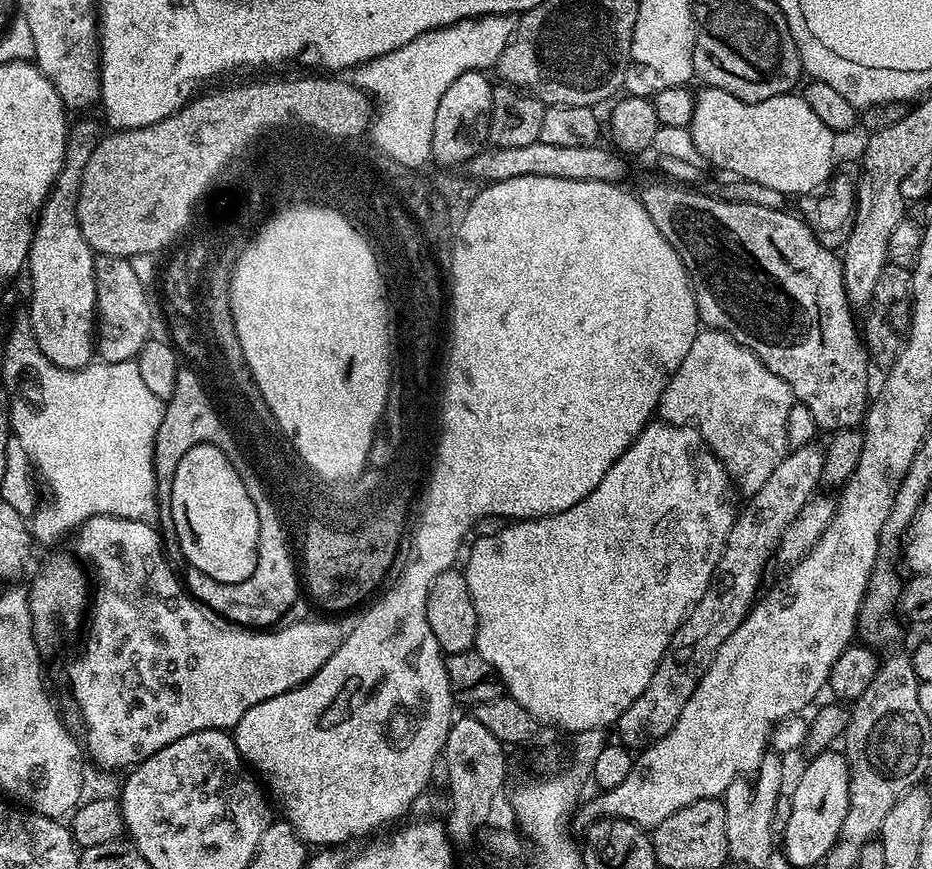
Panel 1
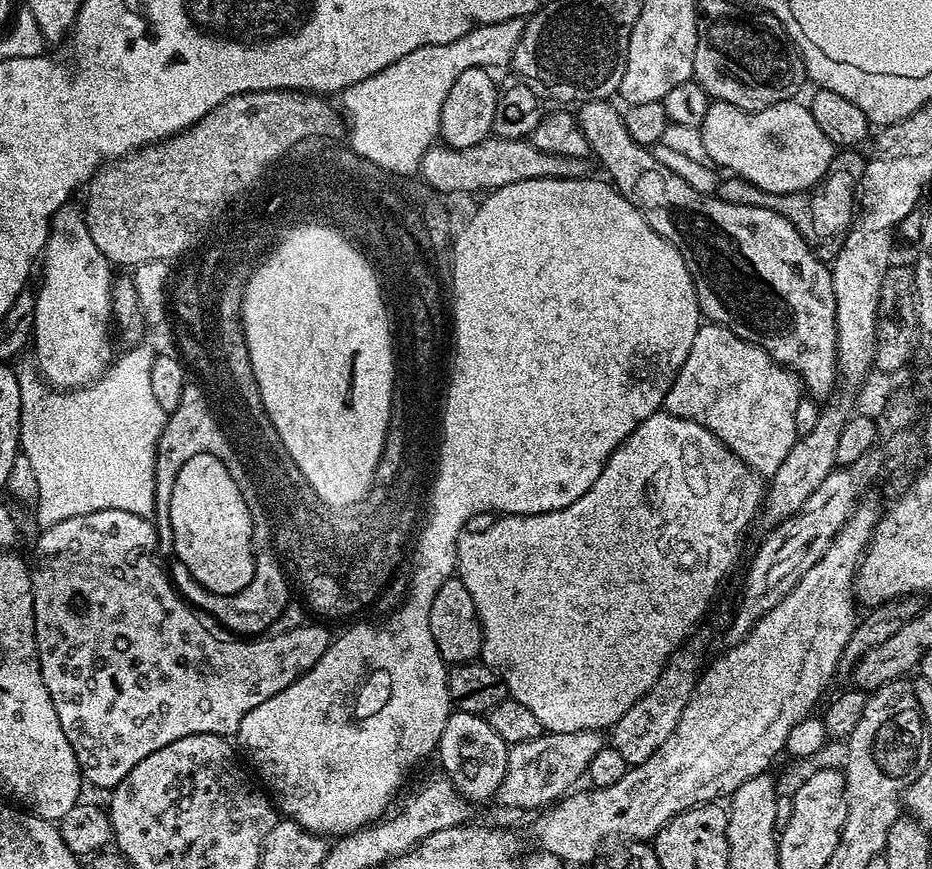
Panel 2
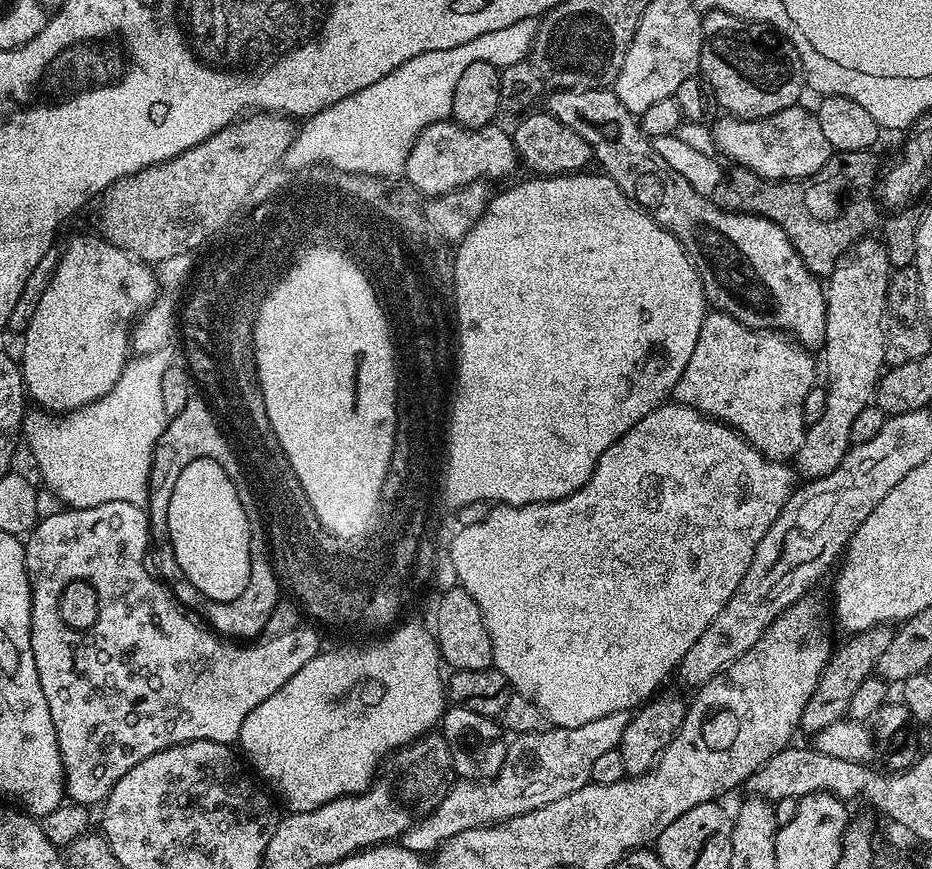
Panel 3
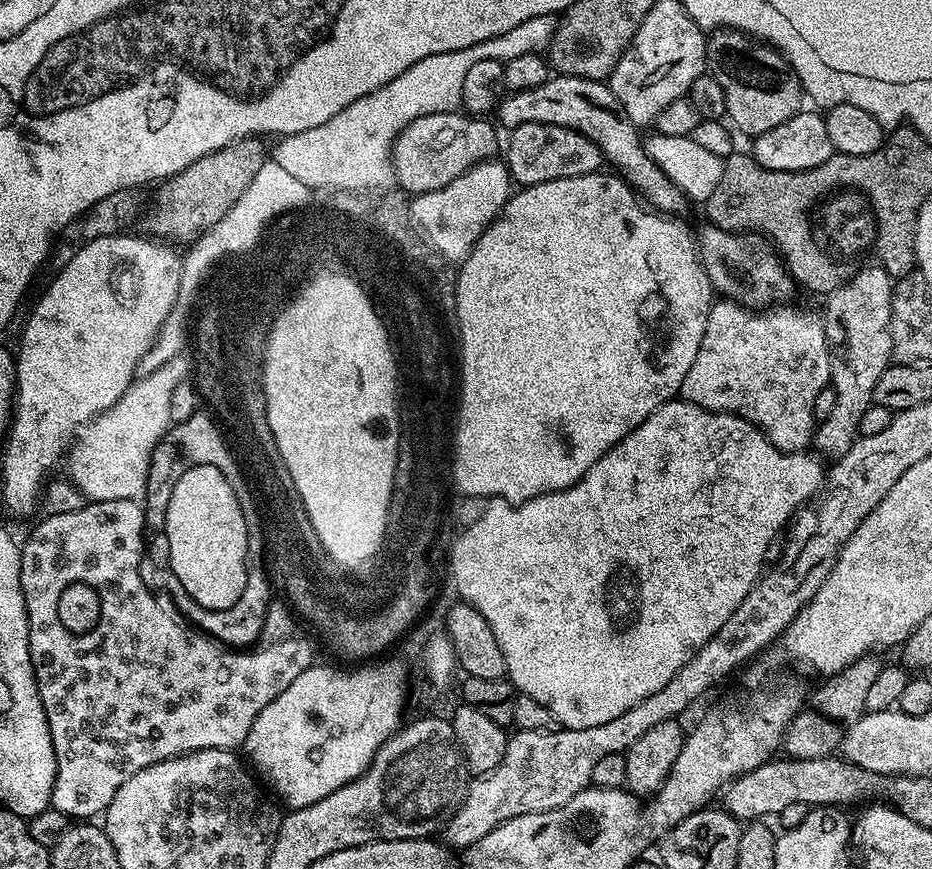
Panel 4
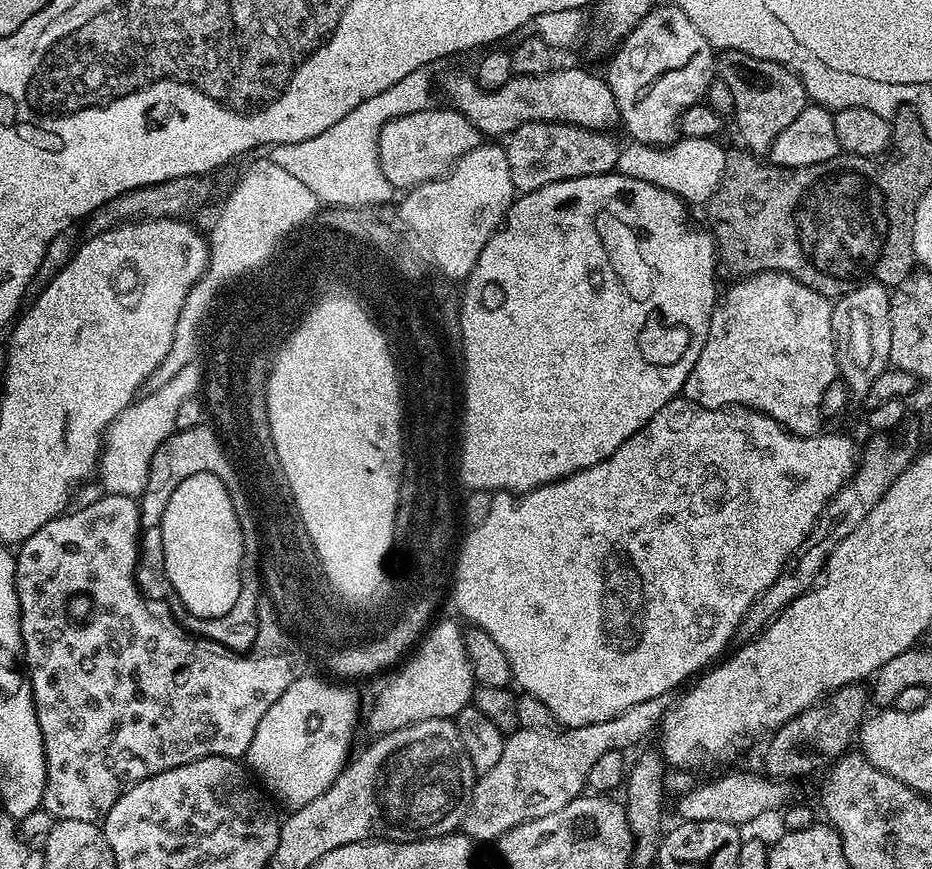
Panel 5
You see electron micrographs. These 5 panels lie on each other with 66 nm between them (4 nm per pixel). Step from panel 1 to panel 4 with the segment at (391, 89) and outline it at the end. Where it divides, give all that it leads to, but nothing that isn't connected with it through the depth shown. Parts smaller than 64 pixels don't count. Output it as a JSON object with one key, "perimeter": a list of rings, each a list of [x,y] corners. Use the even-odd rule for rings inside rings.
{"perimeter":[[[553,16],[530,18],[514,26],[514,30],[498,34],[498,38],[486,38],[486,42],[466,46],[466,50],[430,54],[430,58],[414,62],[410,70],[402,70],[394,82],[386,82],[386,86],[374,90],[374,94],[366,94],[366,98],[350,102],[346,110],[338,110],[330,122],[322,122],[322,126],[314,126],[314,130],[302,130],[302,134],[283,137],[274,152],[274,159],[278,166],[283,166],[302,183],[308,181],[309,184],[334,184],[350,188],[386,185],[395,176],[392,143],[402,130],[406,130],[406,126],[410,126],[410,122],[414,122],[414,118],[457,111],[461,107],[462,81],[466,79],[470,66],[487,60],[497,60],[499,64],[506,65],[510,58],[547,49],[555,25]]]}

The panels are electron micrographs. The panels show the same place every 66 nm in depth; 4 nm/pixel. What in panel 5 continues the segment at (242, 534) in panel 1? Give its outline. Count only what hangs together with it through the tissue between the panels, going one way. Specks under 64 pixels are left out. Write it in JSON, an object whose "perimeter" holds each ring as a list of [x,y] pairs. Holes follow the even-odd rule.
{"perimeter":[[[192,476],[172,496],[168,516],[164,516],[160,529],[164,569],[174,590],[183,594],[183,611],[200,621],[230,614],[240,593],[244,539],[242,532],[236,532],[236,516],[232,516],[232,504],[228,504],[220,483],[212,476]]]}

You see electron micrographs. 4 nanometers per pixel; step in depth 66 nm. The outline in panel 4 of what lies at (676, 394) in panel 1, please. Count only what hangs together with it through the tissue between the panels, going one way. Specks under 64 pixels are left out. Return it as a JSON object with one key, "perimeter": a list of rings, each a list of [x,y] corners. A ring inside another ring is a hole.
{"perimeter":[[[727,298],[713,303],[706,318],[706,334],[702,346],[682,382],[679,395],[712,412],[733,412],[746,418],[755,428],[761,428],[768,441],[783,452],[802,452],[813,443],[817,421],[814,418],[814,398],[818,390],[829,387],[830,352],[824,337],[824,322],[819,315],[800,308],[773,306],[767,310],[745,308]]]}

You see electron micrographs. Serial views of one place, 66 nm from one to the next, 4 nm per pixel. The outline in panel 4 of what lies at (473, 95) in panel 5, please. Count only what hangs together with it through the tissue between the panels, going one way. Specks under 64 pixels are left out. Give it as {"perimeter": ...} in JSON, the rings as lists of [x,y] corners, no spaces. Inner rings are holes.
{"perimeter":[[[556,74],[538,86],[505,95],[498,105],[499,112],[500,120],[508,130],[526,122],[542,122],[581,132],[598,146],[601,157],[617,168],[613,169],[631,186],[637,197],[647,201],[657,213],[680,214],[676,212],[683,210],[686,195],[644,152],[644,140],[636,133],[639,132],[637,125],[624,113],[622,102],[618,102],[605,81]]]}

